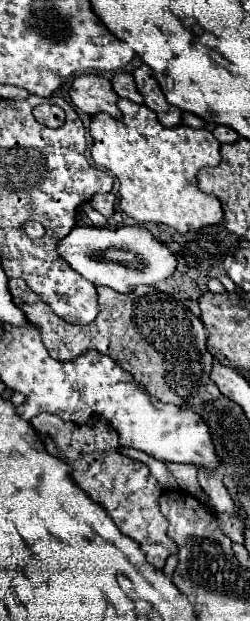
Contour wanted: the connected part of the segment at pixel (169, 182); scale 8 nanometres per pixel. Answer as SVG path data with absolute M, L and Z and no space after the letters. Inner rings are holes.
M120 99L118 107L122 111L120 119L106 113L90 119L90 135L94 137L92 159L118 177L118 207L138 223L164 223L180 233L218 225L224 217L220 201L198 191L196 173L202 167L220 163L220 141L208 129L192 129L186 125L166 129L146 105Z

